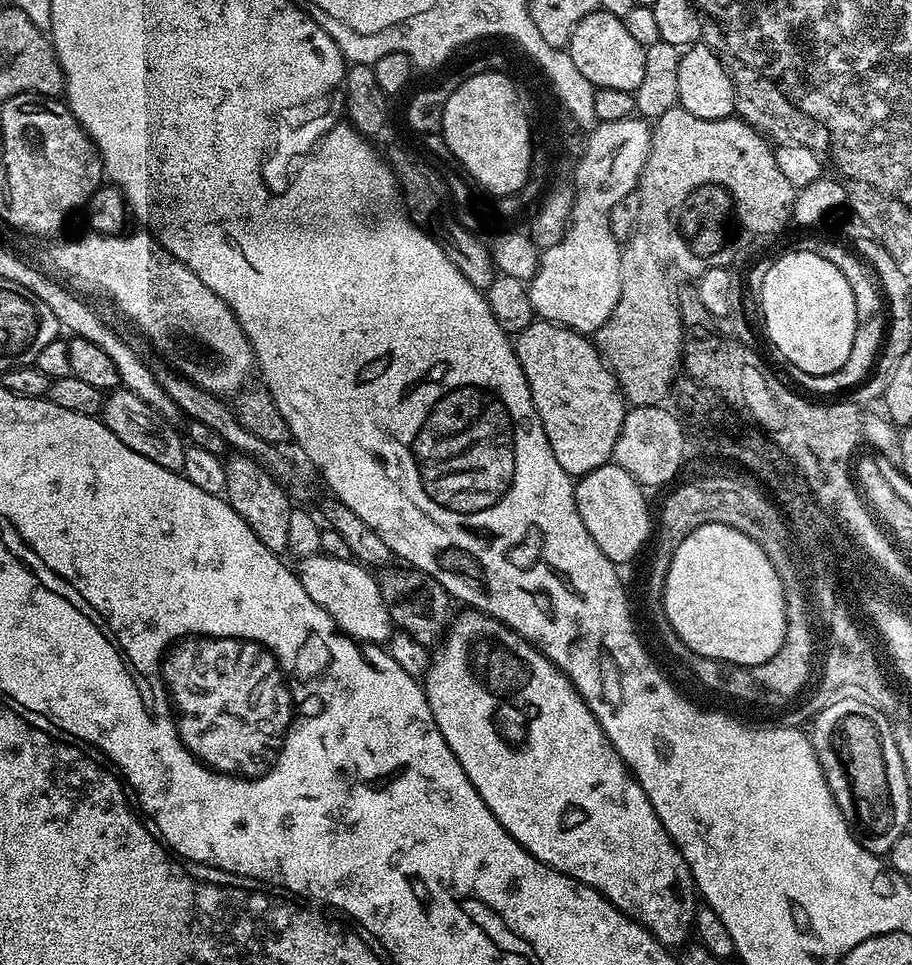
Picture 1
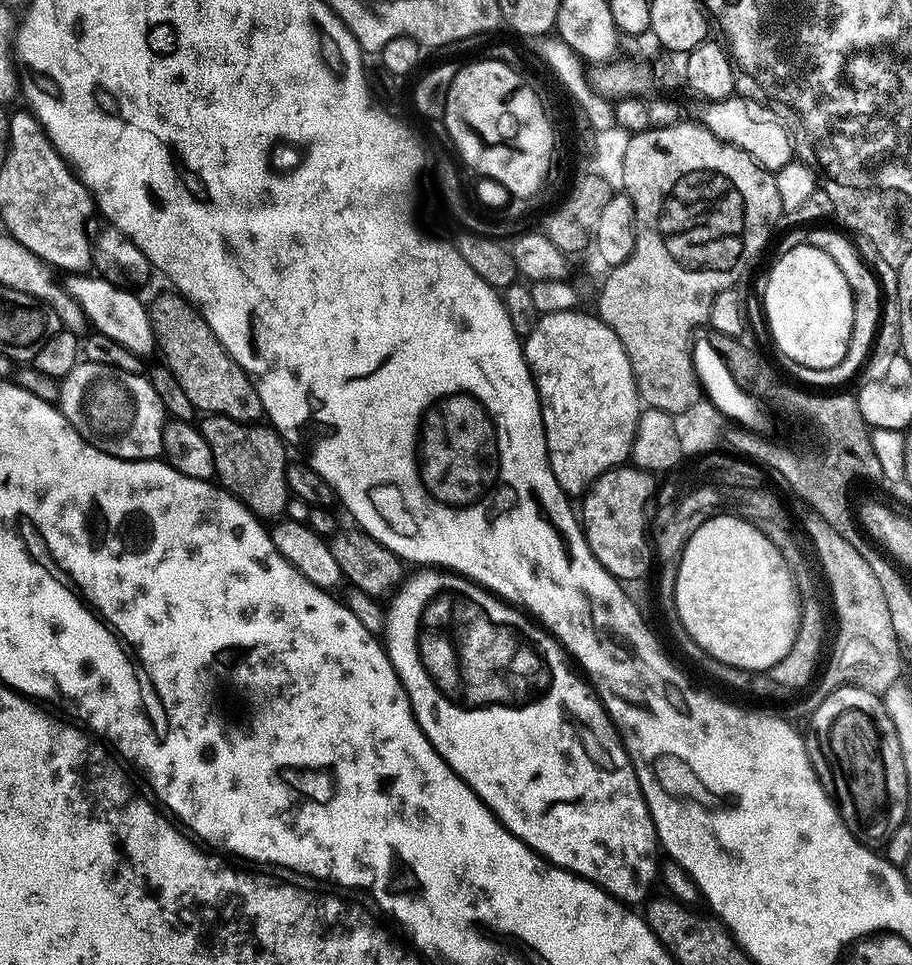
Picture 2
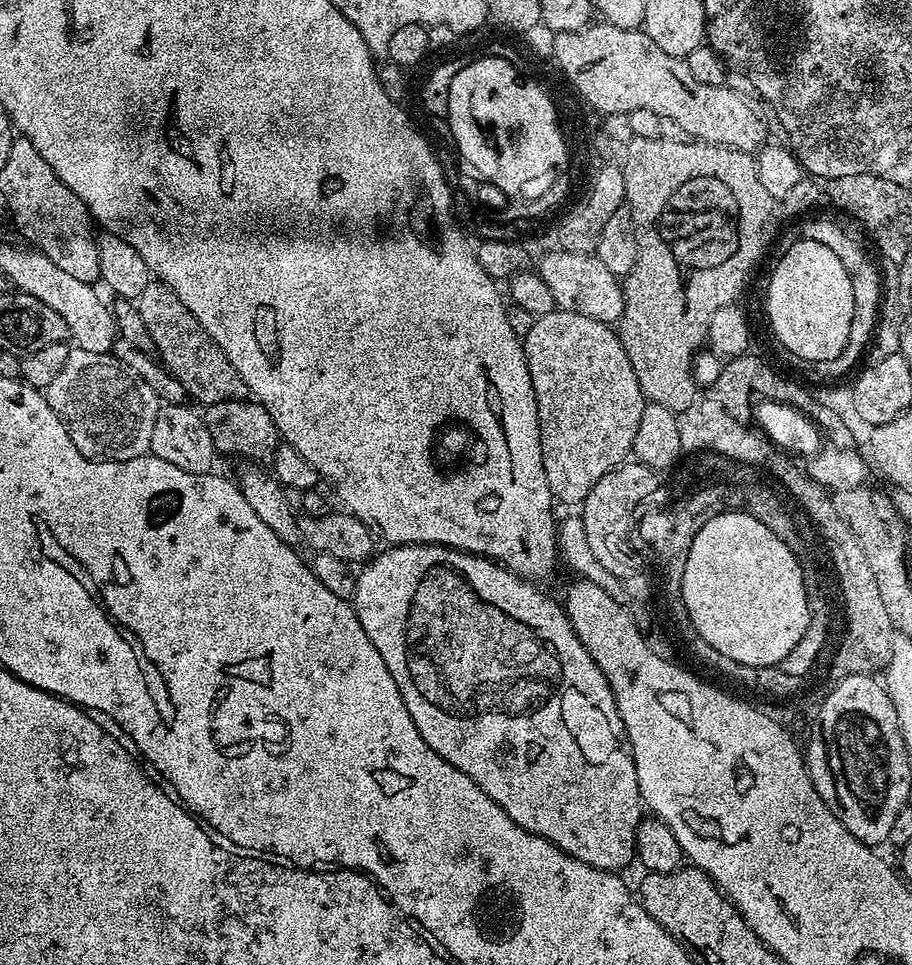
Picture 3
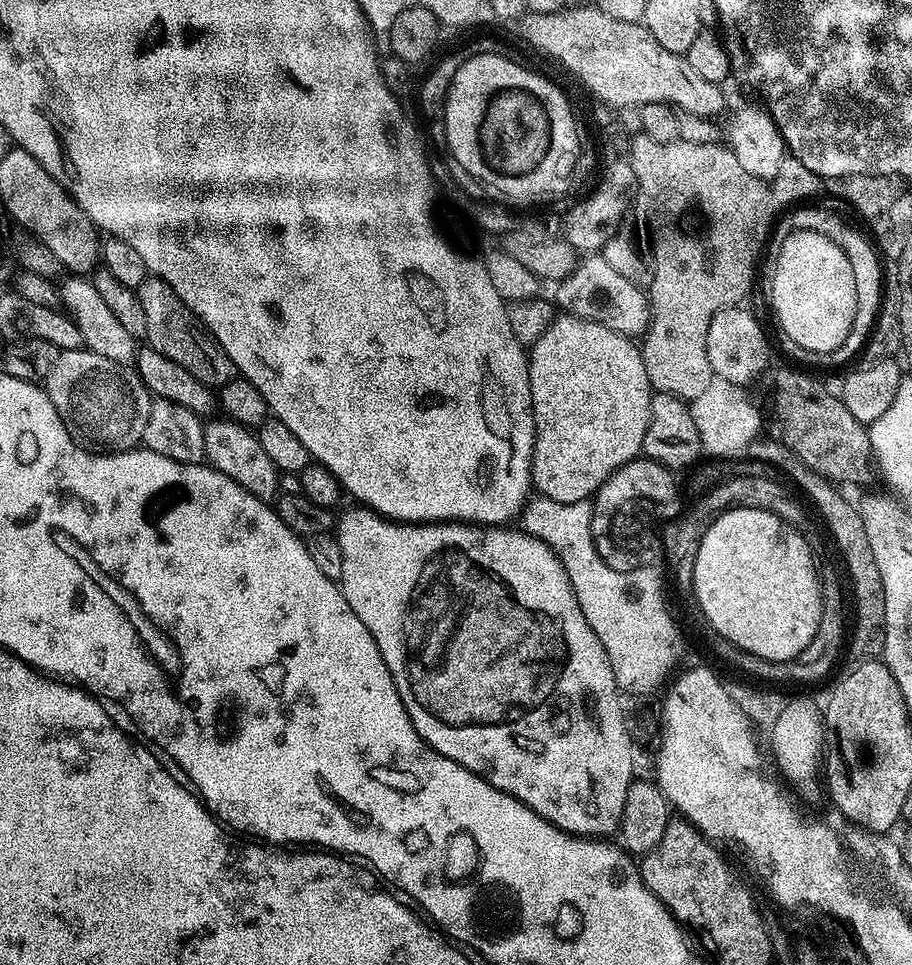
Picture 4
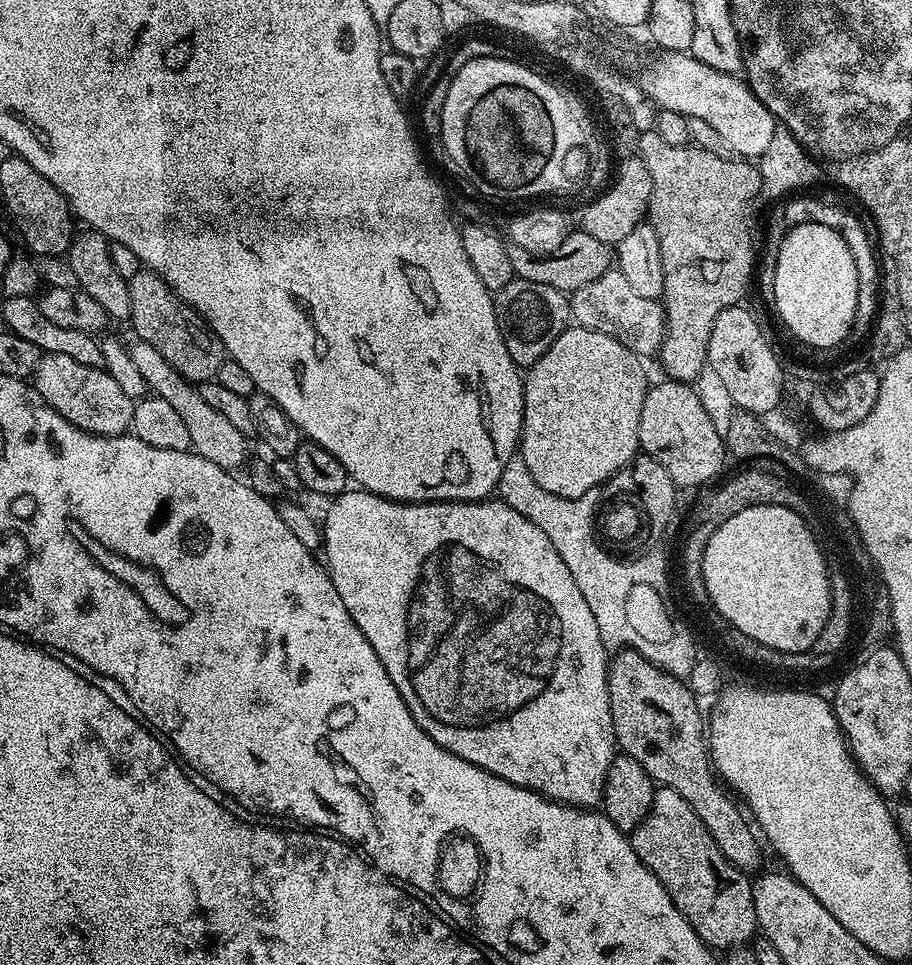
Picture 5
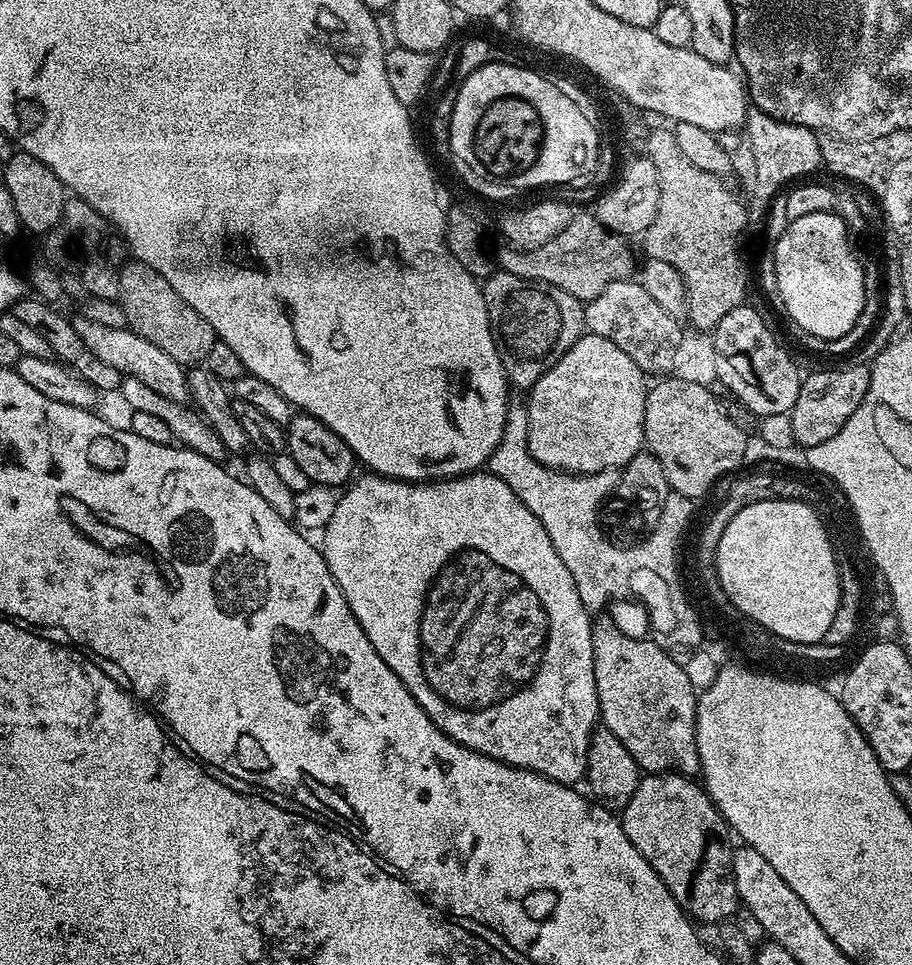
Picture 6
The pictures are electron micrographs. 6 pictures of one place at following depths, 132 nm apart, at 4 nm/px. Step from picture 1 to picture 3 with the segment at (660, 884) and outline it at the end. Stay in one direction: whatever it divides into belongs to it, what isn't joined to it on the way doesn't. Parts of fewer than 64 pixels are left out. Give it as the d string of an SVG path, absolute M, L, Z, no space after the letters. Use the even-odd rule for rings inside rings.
M397 544L385 549L385 552L377 551L356 576L356 617L358 622L362 622L362 630L366 630L366 638L374 642L374 650L382 654L382 662L386 662L386 670L390 670L390 678L398 682L398 694L402 694L402 702L406 702L406 710L410 710L410 718L414 718L414 726L418 726L424 741L443 760L469 776L489 798L498 802L498 806L502 806L502 810L506 810L518 826L546 838L566 854L578 858L578 862L586 862L592 868L615 873L624 870L620 868L633 863L636 856L636 831L642 819L642 801L632 747L618 714L610 682L572 629L563 603L557 597L555 600L547 596L539 583L516 575L486 556L475 556L473 552L460 552L441 544Z

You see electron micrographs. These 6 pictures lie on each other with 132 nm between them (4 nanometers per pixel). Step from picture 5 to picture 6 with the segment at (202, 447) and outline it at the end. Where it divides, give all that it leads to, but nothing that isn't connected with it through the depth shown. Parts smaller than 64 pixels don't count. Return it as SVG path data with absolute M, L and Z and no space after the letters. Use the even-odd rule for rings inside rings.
M83 314L73 315L71 321L82 342L86 342L86 346L90 346L90 350L98 358L102 358L102 362L106 362L106 366L114 366L114 370L118 370L121 377L129 376L138 378L138 382L146 382L146 386L150 386L150 390L154 390L162 398L181 402L189 399L185 365L174 362L174 358L158 350L154 342L146 342L146 338L142 338L129 327L114 330L114 326L102 326L102 322L88 320Z

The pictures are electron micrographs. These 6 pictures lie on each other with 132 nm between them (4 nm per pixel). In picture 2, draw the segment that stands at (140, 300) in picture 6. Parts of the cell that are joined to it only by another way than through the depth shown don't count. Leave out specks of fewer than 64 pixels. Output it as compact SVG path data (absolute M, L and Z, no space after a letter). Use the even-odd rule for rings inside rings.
M171 295L158 297L147 309L159 355L164 355L164 364L189 395L193 406L204 414L234 418L234 422L261 423L265 419L264 407L252 377L230 358L199 311L183 296Z

